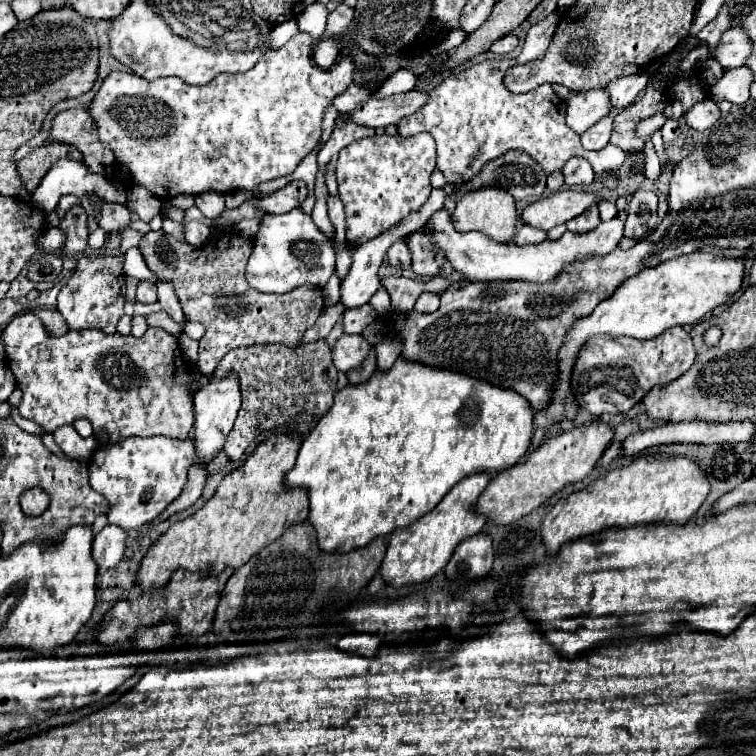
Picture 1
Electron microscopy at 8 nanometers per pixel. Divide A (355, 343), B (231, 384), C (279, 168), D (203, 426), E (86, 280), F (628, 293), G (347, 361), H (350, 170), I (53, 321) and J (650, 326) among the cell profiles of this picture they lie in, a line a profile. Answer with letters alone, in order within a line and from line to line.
A G
B D
C
E
F J
H
I

